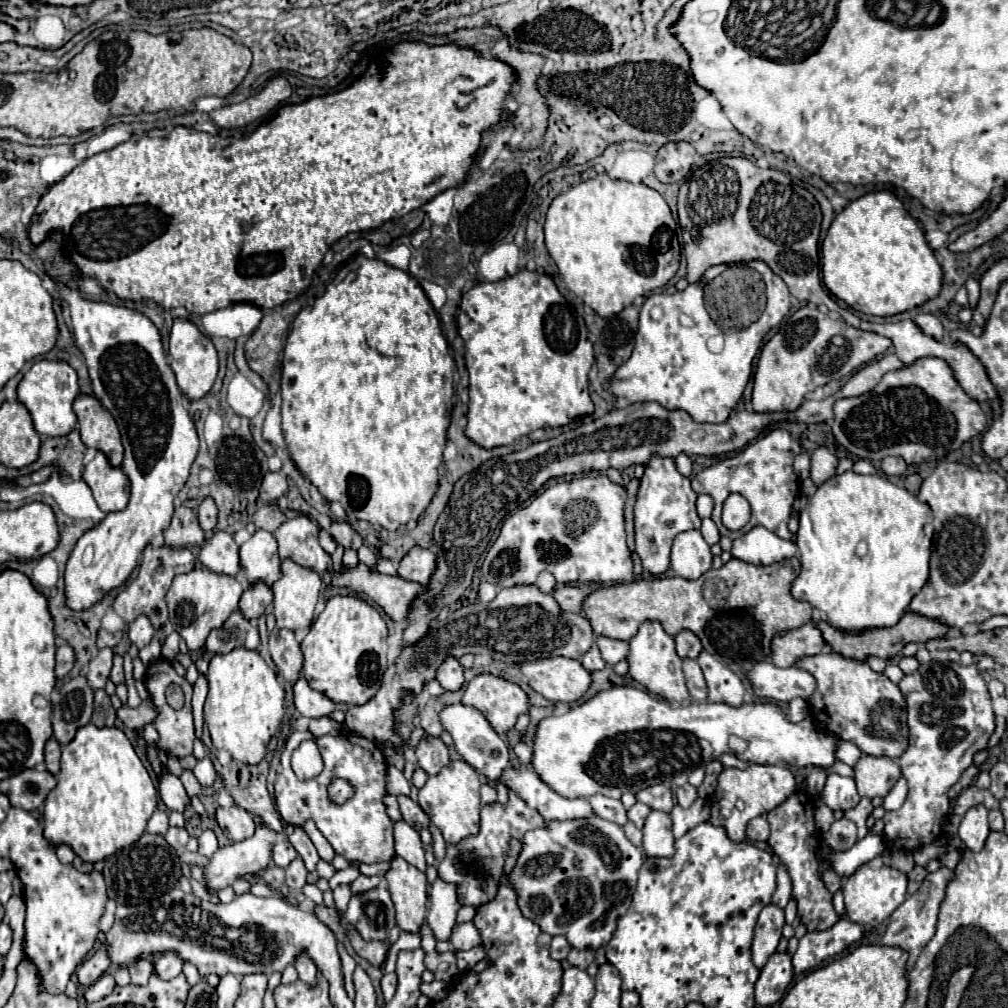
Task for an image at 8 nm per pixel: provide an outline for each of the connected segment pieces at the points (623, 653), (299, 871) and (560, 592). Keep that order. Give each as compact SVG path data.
M597 637L597 645L599 645L601 657L605 659L607 665L619 663L621 659L627 657L627 651L629 651L627 641L617 641L617 639L609 639L609 637Z
M301 857L291 861L291 865L285 869L285 879L287 879L289 889L293 889L293 891L303 889L303 885L307 883L307 869L305 869Z
M557 585L551 595L555 597L555 601L563 611L573 611L573 613L581 611L581 603L585 599L585 593L573 585Z

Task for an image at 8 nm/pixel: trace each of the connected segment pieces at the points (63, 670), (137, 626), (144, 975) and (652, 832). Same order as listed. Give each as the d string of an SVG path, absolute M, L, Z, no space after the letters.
M63 643L59 649L57 649L57 667L55 667L55 675L57 679L63 679L71 667L75 663L75 649L71 649L71 645Z
M139 615L131 625L129 625L129 639L131 643L135 643L139 649L143 649L151 637L155 635L155 629L153 625L149 623L149 619L145 615Z
M143 957L143 959L127 965L127 969L129 969L129 975L131 975L131 983L145 985L147 979L149 979L149 975L151 975L151 971L153 971L153 963Z
M651 811L643 827L643 851L649 857L673 857L671 819L663 811Z

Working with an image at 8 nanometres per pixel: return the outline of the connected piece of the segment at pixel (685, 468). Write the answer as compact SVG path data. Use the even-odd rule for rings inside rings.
M681 453L681 455L675 459L675 463L677 463L677 469L679 469L681 475L685 475L685 477L691 475L691 471L693 471L693 461L691 461L689 455Z

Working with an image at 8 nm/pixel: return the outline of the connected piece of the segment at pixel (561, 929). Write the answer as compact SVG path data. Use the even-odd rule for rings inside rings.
M591 815L575 821L547 821L543 829L525 833L517 863L503 879L515 891L521 913L543 933L563 935L575 949L595 951L607 945L617 919L629 909L641 865L643 851L625 837L621 827Z

